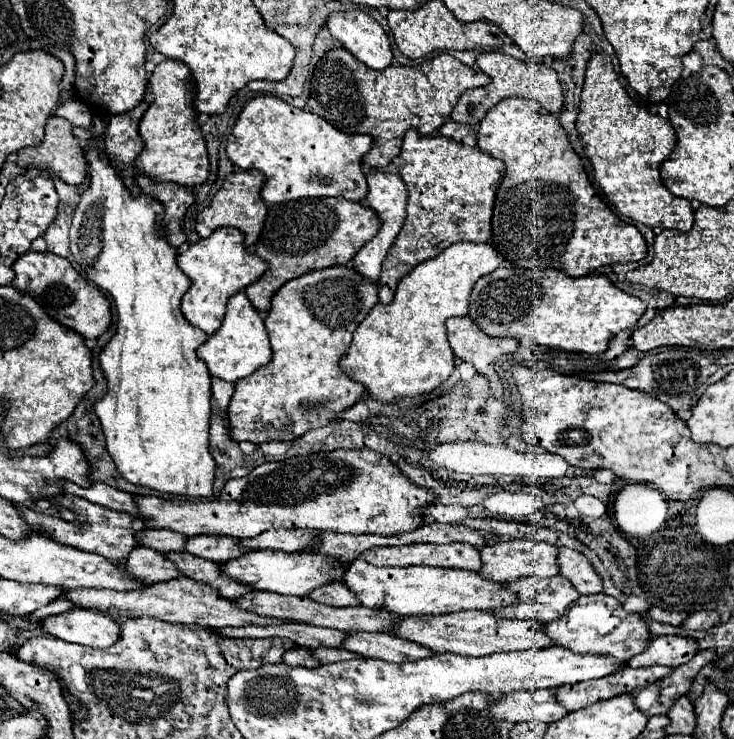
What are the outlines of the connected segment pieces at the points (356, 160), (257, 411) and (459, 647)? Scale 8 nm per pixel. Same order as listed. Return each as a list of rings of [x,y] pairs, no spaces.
[[[257,95],[239,113],[231,137],[227,139],[227,155],[233,165],[259,169],[267,175],[267,183],[261,191],[267,203],[285,203],[301,197],[345,197],[349,201],[363,201],[367,195],[367,181],[361,171],[361,159],[371,149],[371,143],[373,139],[369,135],[341,133],[309,109],[297,109],[279,97]]]
[[[339,265],[305,273],[291,279],[285,287],[281,287],[281,291],[277,291],[265,319],[273,357],[267,365],[235,383],[235,393],[227,409],[227,421],[233,427],[235,441],[251,441],[255,445],[269,441],[293,441],[311,429],[337,421],[345,409],[353,407],[365,395],[365,387],[345,375],[339,367],[339,359],[347,353],[357,325],[369,315],[373,305],[379,303],[377,287],[379,281],[365,279],[349,265]]]
[[[457,611],[441,617],[405,617],[401,627],[393,629],[395,635],[421,643],[435,653],[457,653],[471,657],[485,657],[501,651],[521,651],[521,649],[547,649],[553,641],[545,633],[545,625],[537,619],[503,619],[489,611]]]

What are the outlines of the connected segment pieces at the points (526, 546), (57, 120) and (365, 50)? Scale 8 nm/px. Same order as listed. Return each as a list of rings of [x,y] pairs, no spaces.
[[[509,539],[509,541],[495,543],[495,545],[485,545],[481,549],[481,559],[483,559],[481,575],[487,575],[489,579],[501,581],[501,583],[509,583],[509,581],[515,581],[515,579],[527,577],[527,575],[537,575],[537,577],[559,575],[557,545],[549,545],[549,543]]]
[[[49,117],[45,125],[45,139],[37,147],[25,147],[19,153],[19,165],[21,167],[39,167],[45,171],[55,173],[61,181],[69,185],[79,185],[87,175],[87,159],[83,155],[83,149],[79,145],[79,139],[73,135],[73,125],[61,117]]]
[[[365,11],[331,13],[327,19],[331,35],[341,45],[357,55],[371,69],[385,69],[393,61],[391,43],[383,27]]]

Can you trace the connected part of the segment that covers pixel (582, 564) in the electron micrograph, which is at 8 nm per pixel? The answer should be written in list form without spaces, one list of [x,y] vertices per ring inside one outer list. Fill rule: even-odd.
[[[559,547],[559,555],[561,555],[561,575],[567,577],[581,595],[603,593],[603,579],[599,577],[599,573],[593,569],[593,565],[585,555],[567,547]]]

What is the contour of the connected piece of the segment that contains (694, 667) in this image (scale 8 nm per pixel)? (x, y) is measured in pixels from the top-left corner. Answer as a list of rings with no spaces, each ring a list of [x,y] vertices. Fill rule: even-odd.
[[[713,649],[699,651],[689,663],[673,669],[673,675],[669,675],[669,679],[661,679],[661,683],[653,683],[653,687],[643,687],[641,691],[633,691],[631,695],[637,707],[645,711],[647,717],[665,715],[679,697],[689,693],[697,673],[715,659],[717,653]]]

